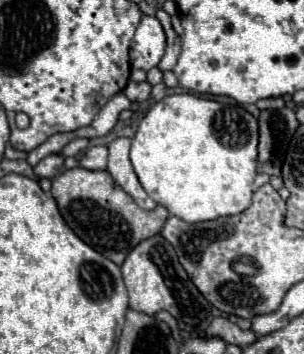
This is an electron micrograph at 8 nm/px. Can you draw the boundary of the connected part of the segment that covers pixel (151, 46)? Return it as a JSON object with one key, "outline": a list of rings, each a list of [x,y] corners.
{"outline":[[[144,16],[132,38],[130,66],[148,72],[162,60],[164,48],[166,48],[166,36],[158,18]]]}

